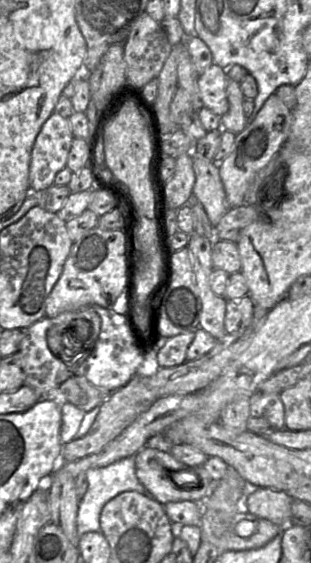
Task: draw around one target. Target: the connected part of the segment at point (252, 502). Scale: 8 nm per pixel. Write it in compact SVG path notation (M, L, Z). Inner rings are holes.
M252 488L245 497L245 506L250 514L267 519L281 530L291 527L291 506L294 498L285 492L271 488Z

